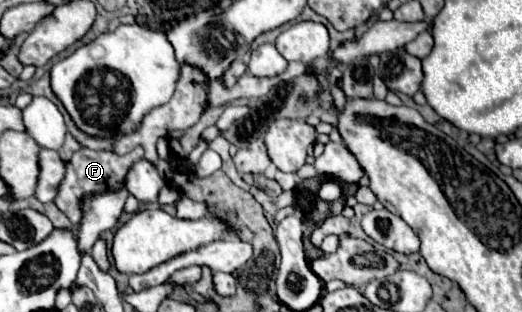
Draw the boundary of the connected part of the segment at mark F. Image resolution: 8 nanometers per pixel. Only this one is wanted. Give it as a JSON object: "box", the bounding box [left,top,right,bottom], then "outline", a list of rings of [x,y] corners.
{"box":[54,147,144,229],"outline":[[[142,147],[132,149],[126,155],[116,155],[112,151],[90,151],[90,149],[78,149],[72,159],[66,163],[66,175],[58,187],[58,195],[54,199],[56,207],[72,221],[72,225],[78,229],[80,227],[80,219],[82,219],[82,211],[80,211],[80,203],[82,199],[96,195],[96,193],[106,193],[106,191],[116,191],[124,185],[126,173],[128,169],[140,161],[144,155]]]}

